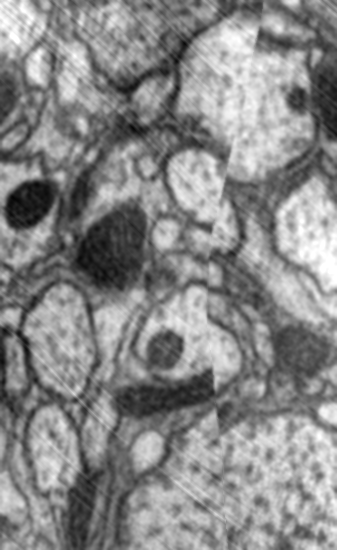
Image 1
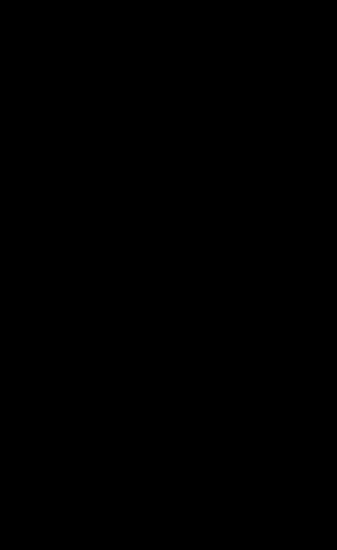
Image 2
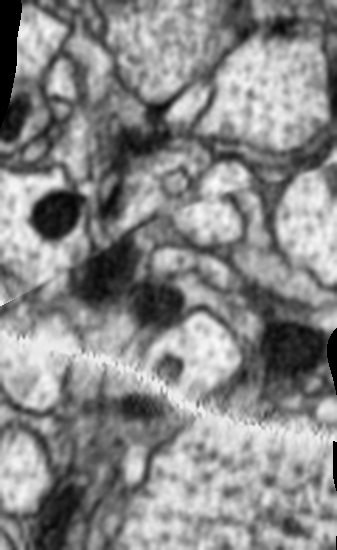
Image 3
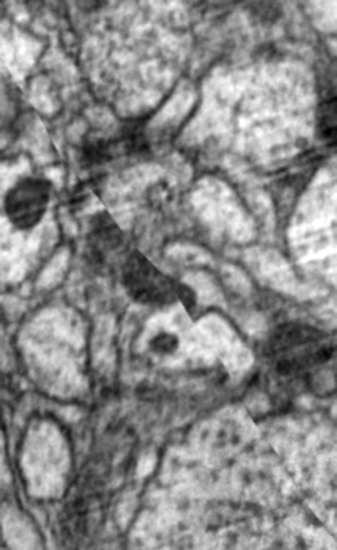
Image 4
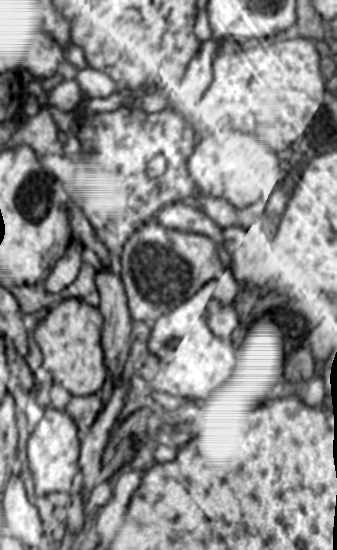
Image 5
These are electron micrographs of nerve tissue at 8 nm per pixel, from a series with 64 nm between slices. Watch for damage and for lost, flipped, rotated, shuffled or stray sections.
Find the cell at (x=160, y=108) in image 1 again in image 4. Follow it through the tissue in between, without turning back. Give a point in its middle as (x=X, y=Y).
(x=179, y=103)

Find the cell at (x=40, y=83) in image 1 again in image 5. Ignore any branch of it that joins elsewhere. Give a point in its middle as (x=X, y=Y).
(x=42, y=53)

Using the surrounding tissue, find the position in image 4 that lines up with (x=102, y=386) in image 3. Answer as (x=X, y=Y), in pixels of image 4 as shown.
(x=117, y=374)

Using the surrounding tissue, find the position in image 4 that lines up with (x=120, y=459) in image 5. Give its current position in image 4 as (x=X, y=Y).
(x=135, y=443)

